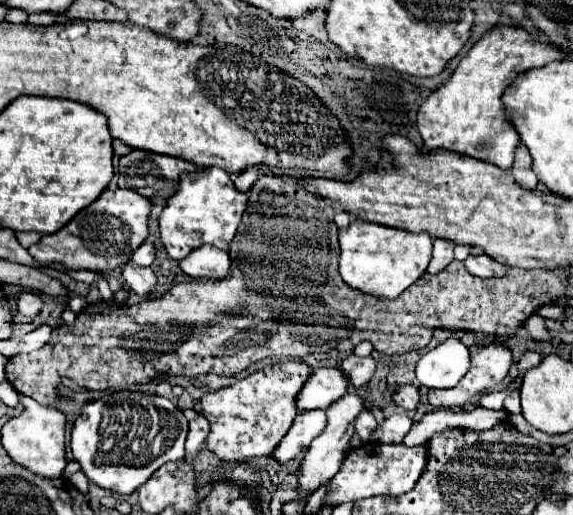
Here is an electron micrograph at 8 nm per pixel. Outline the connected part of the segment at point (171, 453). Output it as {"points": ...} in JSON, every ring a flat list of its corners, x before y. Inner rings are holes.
{"points":[[114,392,82,406,72,428,70,448,94,484,116,494,132,494,162,464,184,458,186,434,188,420,170,400,144,392]]}

